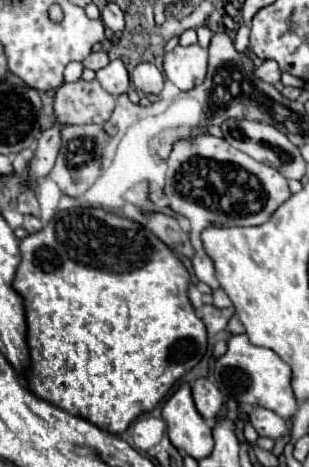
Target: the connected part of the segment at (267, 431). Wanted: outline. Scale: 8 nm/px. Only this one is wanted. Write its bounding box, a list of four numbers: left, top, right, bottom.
[249,407,289,439]

